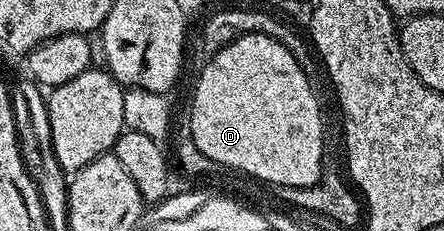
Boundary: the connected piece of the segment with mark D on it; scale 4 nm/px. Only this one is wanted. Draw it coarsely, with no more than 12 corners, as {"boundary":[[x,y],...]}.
{"boundary":[[240,35],[194,82],[192,140],[262,184],[316,185],[322,106]]}

